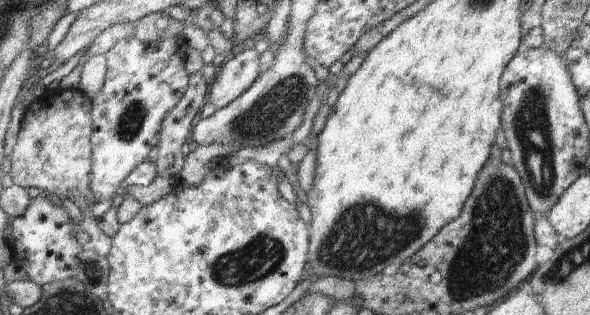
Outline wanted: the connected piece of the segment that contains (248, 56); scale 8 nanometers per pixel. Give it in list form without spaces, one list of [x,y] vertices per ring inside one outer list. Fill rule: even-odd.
[[[256,49],[228,55],[209,85],[207,100],[217,110],[228,106],[254,84],[260,73],[260,53]]]

